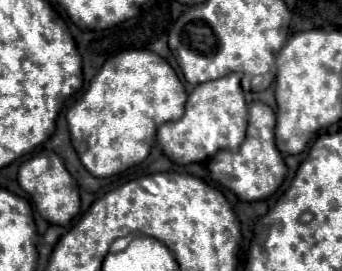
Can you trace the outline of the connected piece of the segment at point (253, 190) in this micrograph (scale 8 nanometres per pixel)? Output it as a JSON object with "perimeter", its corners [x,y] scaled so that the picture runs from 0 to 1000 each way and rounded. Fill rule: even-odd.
{"perimeter":[[[740,376],[728,391],[722,509],[705,531],[699,561],[675,568],[670,554],[640,554],[629,576],[611,583],[605,627],[629,672],[670,694],[716,745],[751,745],[792,723],[827,679],[839,635],[827,576],[804,539],[804,413],[769,376]]]}

